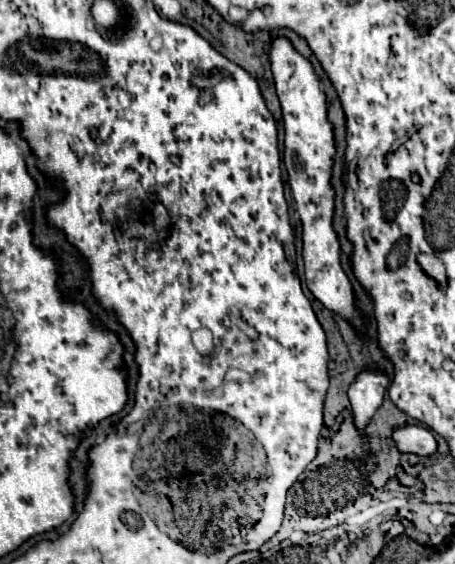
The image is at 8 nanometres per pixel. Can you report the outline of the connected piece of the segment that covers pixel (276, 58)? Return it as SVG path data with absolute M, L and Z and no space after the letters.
M278 37L272 43L270 51L272 73L276 81L276 91L280 97L282 113L284 113L284 165L290 175L292 195L298 207L298 215L304 227L304 265L306 265L306 285L312 295L324 303L326 309L342 315L354 327L362 329L364 319L362 313L354 307L354 293L346 273L340 267L340 243L336 239L336 231L332 227L334 213L334 191L330 185L332 177L332 157L334 149L334 133L332 125L326 119L326 95L320 89L318 77L308 59L304 59L288 39Z

